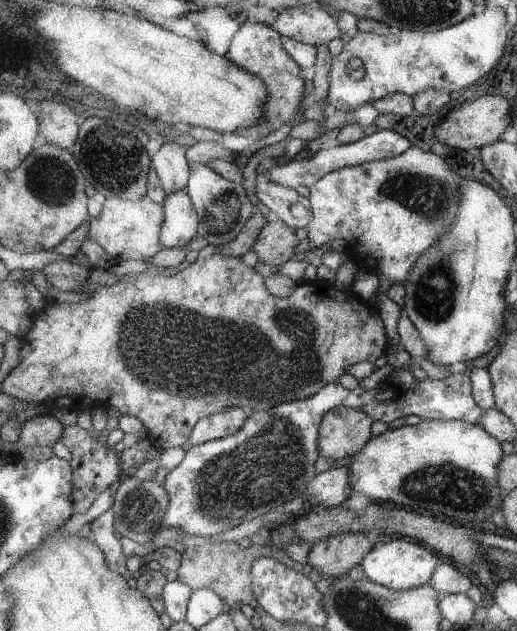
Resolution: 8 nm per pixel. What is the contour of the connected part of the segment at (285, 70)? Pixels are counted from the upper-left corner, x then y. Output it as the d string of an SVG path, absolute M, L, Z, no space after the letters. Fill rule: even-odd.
M246 20L233 36L231 48L228 49L225 56L231 62L243 67L243 70L262 78L270 92L270 101L267 101L264 106L264 121L246 129L237 129L234 132L235 136L246 136L251 140L261 140L261 138L273 134L275 130L283 128L285 124L293 127L305 120L301 106L303 106L303 98L305 98L307 80L303 78L302 66L299 66L299 63L291 58L291 55L285 50L283 46L284 38L273 27L253 23L249 20Z

